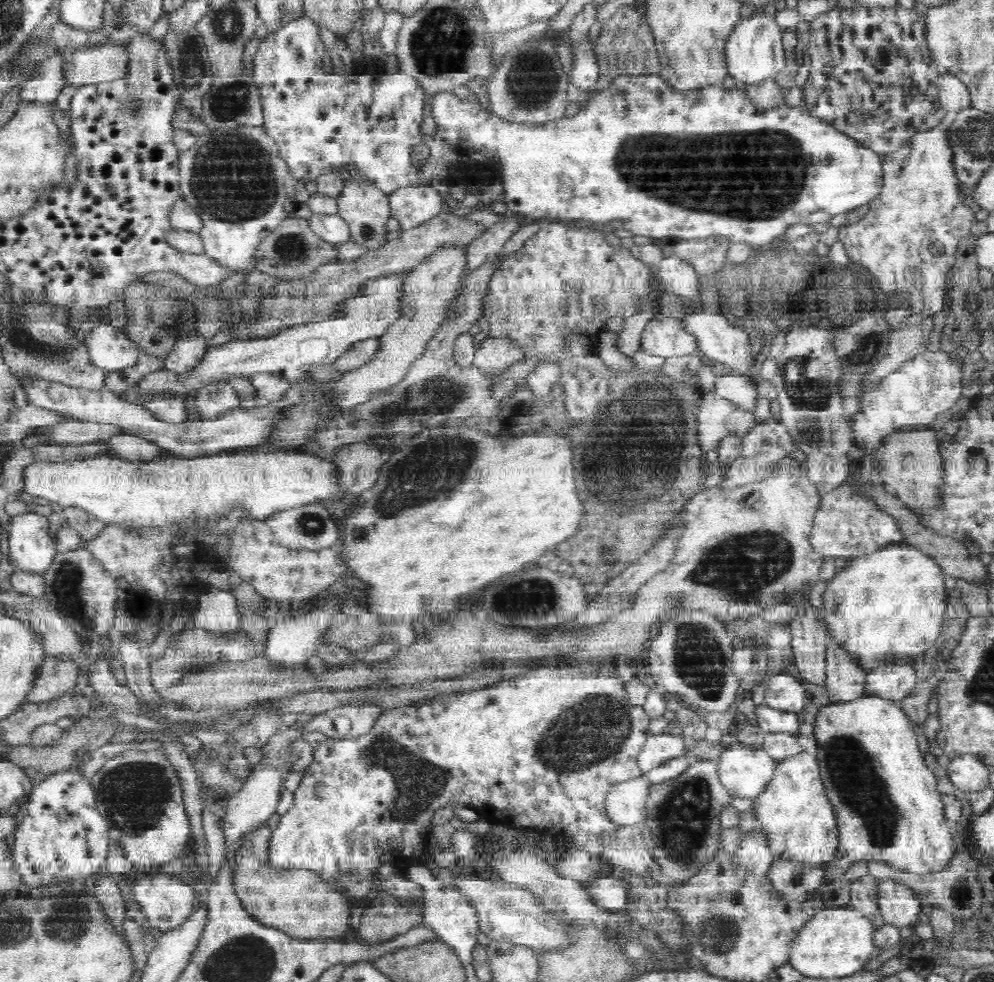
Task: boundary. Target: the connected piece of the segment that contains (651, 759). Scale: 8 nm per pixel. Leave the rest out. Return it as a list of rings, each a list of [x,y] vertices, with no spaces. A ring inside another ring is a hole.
[[[649,734],[640,751],[638,764],[644,772],[648,772],[660,763],[686,755],[688,750],[684,743],[684,736],[680,734]]]

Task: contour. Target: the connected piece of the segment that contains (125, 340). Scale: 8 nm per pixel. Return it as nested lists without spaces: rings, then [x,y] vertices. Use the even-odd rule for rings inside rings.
[[[105,320],[98,328],[88,331],[84,343],[91,361],[106,373],[122,371],[138,362],[141,352],[122,327],[114,327]]]

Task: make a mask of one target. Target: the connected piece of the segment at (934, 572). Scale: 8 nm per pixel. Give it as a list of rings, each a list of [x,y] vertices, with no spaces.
[[[896,542],[885,545],[883,548],[877,549],[870,555],[865,555],[862,557],[854,557],[851,559],[850,564],[844,570],[838,570],[838,573],[827,582],[827,591],[825,592],[825,597],[823,598],[823,605],[821,606],[821,615],[825,622],[826,627],[833,637],[848,651],[852,652],[854,657],[860,659],[860,664],[866,670],[872,670],[875,667],[882,665],[882,658],[886,656],[918,656],[922,652],[927,652],[930,648],[934,646],[936,640],[939,639],[945,612],[947,611],[946,598],[946,576],[947,573],[936,558],[930,556],[928,553],[924,553],[924,550],[918,549],[910,543]]]

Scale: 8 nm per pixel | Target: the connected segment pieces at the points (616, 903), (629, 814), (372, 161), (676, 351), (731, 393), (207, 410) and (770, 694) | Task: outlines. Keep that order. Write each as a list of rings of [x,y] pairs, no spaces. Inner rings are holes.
[[[602,876],[588,884],[587,889],[592,901],[601,909],[618,912],[626,909],[629,887],[628,878]]]
[[[645,776],[613,784],[604,800],[610,820],[622,826],[646,822],[651,785]]]
[[[306,16],[293,20],[276,30],[269,32],[260,42],[259,50],[254,58],[254,81],[259,84],[262,93],[262,105],[264,105],[263,128],[277,144],[279,155],[287,162],[289,172],[296,180],[316,181],[328,174],[347,176],[348,168],[354,166],[358,176],[364,177],[370,184],[380,188],[386,195],[390,195],[402,188],[416,186],[431,186],[438,178],[447,178],[454,184],[466,184],[472,188],[479,188],[488,182],[500,181],[504,189],[504,202],[508,208],[508,215],[528,218],[529,222],[540,222],[540,218],[548,218],[549,222],[564,223],[567,225],[576,222],[588,222],[588,224],[604,225],[607,228],[611,220],[630,221],[636,228],[635,234],[659,238],[698,239],[706,238],[714,234],[727,236],[733,244],[742,242],[754,246],[754,244],[766,244],[780,236],[784,228],[788,228],[794,222],[828,222],[840,212],[850,211],[861,204],[876,203],[877,196],[883,190],[884,153],[875,149],[862,146],[859,140],[852,136],[846,136],[844,132],[832,128],[824,120],[812,117],[801,106],[790,107],[783,103],[775,108],[758,108],[748,97],[744,90],[736,87],[724,88],[719,85],[709,85],[702,88],[686,88],[680,90],[668,83],[668,78],[663,74],[620,74],[612,82],[612,86],[603,90],[594,90],[594,93],[584,96],[584,106],[574,116],[564,116],[532,124],[530,122],[512,122],[504,120],[500,116],[482,108],[480,98],[472,96],[466,100],[455,96],[453,91],[437,92],[434,96],[428,96],[425,90],[414,78],[402,76],[402,74],[356,74],[356,82],[350,86],[344,86],[344,82],[334,82],[336,76],[322,70],[322,57],[325,52],[324,44],[319,36],[317,24]],[[424,114],[432,114],[436,122],[434,134],[422,134],[420,124]],[[424,144],[428,146],[430,156],[424,160],[424,164],[418,164],[412,160],[412,148]]]
[[[664,317],[660,319],[653,318],[650,320],[644,332],[642,332],[641,346],[644,351],[649,352],[652,356],[656,356],[658,364],[663,367],[663,364],[672,356],[686,356],[692,353],[696,347],[695,336],[689,334],[681,324],[679,319],[672,317]]]
[[[723,370],[717,375],[716,396],[732,401],[740,410],[752,413],[758,400],[757,384],[748,382],[745,374],[729,375]]]
[[[218,381],[202,387],[189,404],[191,414],[200,419],[214,419],[227,410],[238,408],[240,399],[227,381]]]
[[[787,673],[772,674],[766,678],[765,702],[772,708],[798,713],[806,706],[803,683]]]

